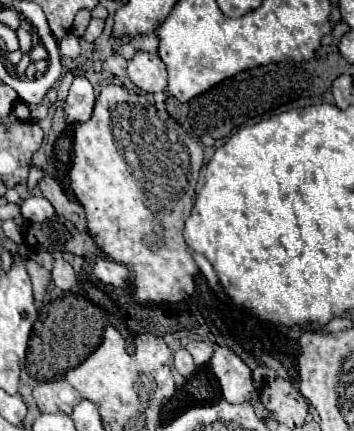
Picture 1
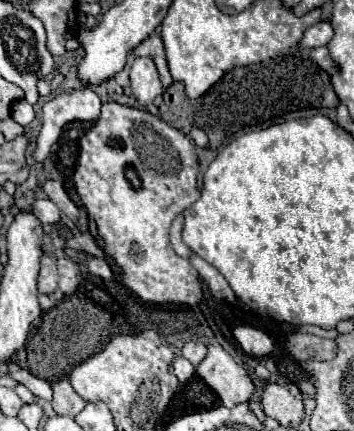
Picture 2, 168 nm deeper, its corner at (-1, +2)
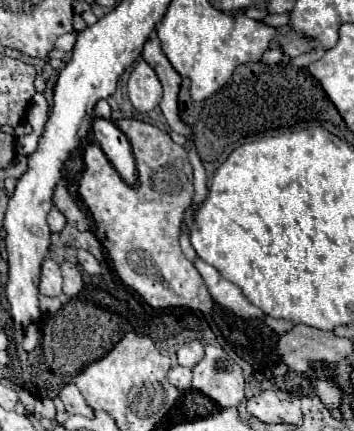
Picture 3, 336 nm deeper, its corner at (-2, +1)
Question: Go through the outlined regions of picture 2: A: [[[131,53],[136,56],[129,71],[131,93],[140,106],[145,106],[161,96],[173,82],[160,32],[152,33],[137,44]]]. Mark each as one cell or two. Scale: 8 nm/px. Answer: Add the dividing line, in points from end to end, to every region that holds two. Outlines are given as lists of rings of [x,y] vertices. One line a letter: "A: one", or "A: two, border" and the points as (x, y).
A: two, border (136, 57), (148, 56), (152, 60), (159, 74), (163, 89)

